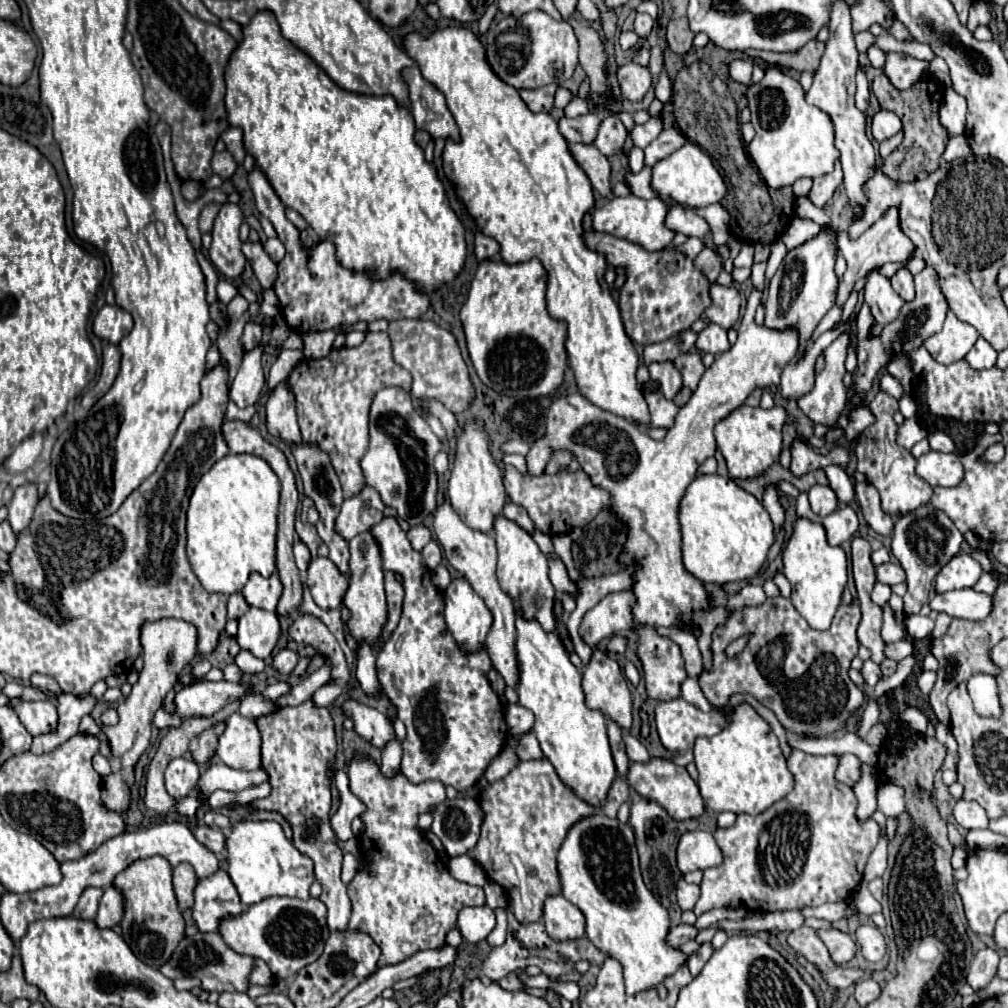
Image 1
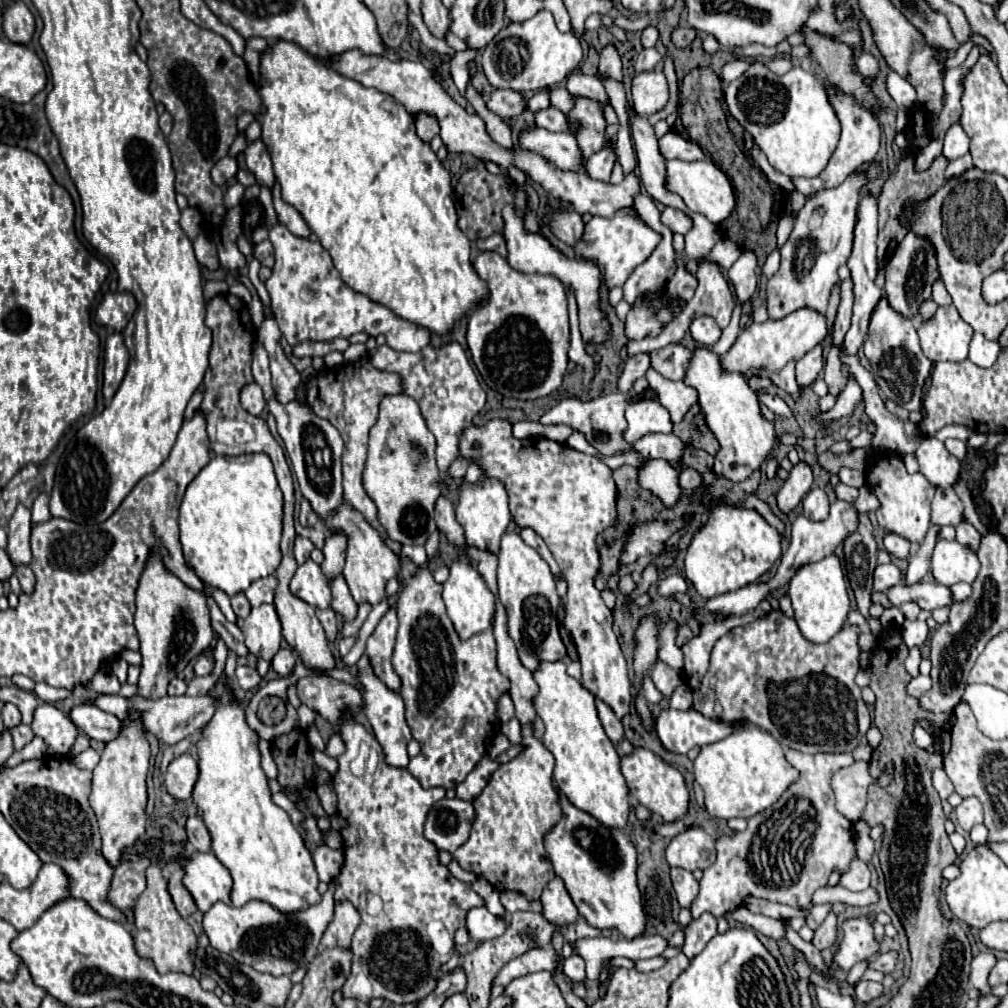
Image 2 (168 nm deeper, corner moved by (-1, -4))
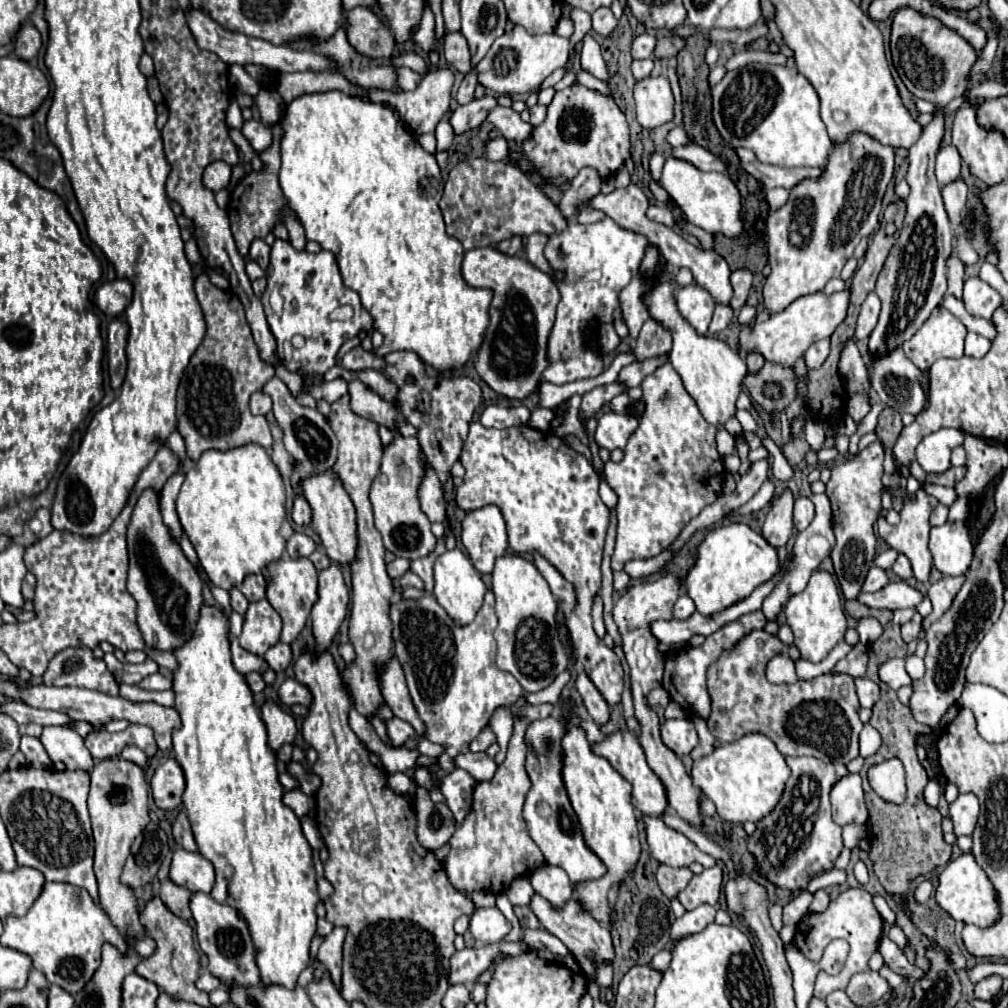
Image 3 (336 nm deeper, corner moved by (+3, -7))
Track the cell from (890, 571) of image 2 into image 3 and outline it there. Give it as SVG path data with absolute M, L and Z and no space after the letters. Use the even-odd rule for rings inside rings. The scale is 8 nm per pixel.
M871 567L867 573L867 579L863 583L863 591L879 591L889 583L889 577L885 573L885 569L879 567Z

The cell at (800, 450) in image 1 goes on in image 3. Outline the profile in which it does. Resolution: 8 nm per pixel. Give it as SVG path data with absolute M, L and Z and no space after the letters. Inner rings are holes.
M787 487L783 489L775 501L771 501L765 525L763 525L763 537L773 545L781 547L789 541L793 531L793 491Z

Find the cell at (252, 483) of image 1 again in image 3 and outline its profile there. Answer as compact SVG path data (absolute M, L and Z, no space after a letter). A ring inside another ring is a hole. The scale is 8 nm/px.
M245 445L231 451L205 451L185 473L177 497L177 515L197 551L201 567L215 587L227 591L239 587L247 575L261 573L267 565L279 561L285 551L285 539L279 537L279 527L285 519L285 487L271 457L259 445Z

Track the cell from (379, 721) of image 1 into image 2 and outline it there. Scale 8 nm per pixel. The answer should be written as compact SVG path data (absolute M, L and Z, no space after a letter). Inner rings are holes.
M305 676L297 682L297 696L299 700L321 714L325 720L335 724L339 720L339 712L343 708L351 708L351 712L359 712L359 706L363 702L361 694L339 680L331 680L327 676Z

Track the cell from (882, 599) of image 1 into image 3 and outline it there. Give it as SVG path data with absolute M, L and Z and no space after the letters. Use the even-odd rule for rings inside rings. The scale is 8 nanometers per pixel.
M867 617L867 619L859 619L857 621L857 631L861 637L863 645L871 645L879 635L881 635L881 623L875 617Z

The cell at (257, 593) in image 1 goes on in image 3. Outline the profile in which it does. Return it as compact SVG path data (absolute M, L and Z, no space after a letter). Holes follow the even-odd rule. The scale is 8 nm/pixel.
M249 575L243 585L239 587L243 591L243 595L249 599L249 603L257 603L261 599L265 599L265 591L267 591L267 577L265 575Z

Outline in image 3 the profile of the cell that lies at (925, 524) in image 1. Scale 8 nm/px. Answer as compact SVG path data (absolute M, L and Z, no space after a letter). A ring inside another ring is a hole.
M957 499L957 501L955 501L955 505L951 505L951 511L949 511L947 521L949 521L949 523L963 521L963 519L967 519L967 513L969 513L967 499Z

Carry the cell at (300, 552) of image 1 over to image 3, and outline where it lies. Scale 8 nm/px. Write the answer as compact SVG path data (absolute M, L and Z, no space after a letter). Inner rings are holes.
M293 533L291 539L287 541L287 553L291 559L309 557L315 549L317 549L315 541L311 537L307 537L305 533Z

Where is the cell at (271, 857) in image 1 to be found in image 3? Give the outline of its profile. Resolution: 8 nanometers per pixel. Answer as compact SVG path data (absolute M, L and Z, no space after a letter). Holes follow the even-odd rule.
M201 607L197 631L189 643L175 651L179 661L173 673L175 709L181 715L181 729L173 731L175 759L183 767L187 789L183 805L193 827L199 853L215 865L217 881L211 897L227 903L245 917L257 947L257 965L265 985L293 989L299 973L309 961L309 943L315 935L315 905L319 901L311 847L301 831L299 817L283 805L283 787L277 779L275 753L267 745L267 729L255 707L245 677L233 667L227 639L227 617L219 607Z

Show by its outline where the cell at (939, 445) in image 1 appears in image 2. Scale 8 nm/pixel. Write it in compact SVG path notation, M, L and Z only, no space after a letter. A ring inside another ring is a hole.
M945 440L945 446L947 446L947 450L949 450L955 458L959 458L959 460L963 460L965 454L967 454L967 446L965 446L965 442L961 442L961 440Z

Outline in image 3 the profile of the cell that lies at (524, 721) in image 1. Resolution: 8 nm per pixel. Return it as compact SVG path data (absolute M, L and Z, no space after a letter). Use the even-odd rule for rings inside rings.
M547 717L541 721L533 721L527 727L525 741L529 747L529 759L527 759L527 773L531 777L531 791L525 801L523 817L527 821L527 829L531 839L537 843L541 849L545 861L549 865L563 867L565 873L569 875L571 883L583 883L589 879L599 879L607 873L607 867L603 861L587 847L583 839L583 831L579 827L579 819L567 801L567 791L561 781L561 737L565 733L565 727L557 717Z

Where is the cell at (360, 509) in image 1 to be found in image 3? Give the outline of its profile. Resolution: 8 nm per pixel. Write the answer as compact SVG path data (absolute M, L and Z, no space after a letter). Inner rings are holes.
M329 565L319 571L319 599L311 611L315 647L325 651L345 619L349 603L349 591L337 565Z

